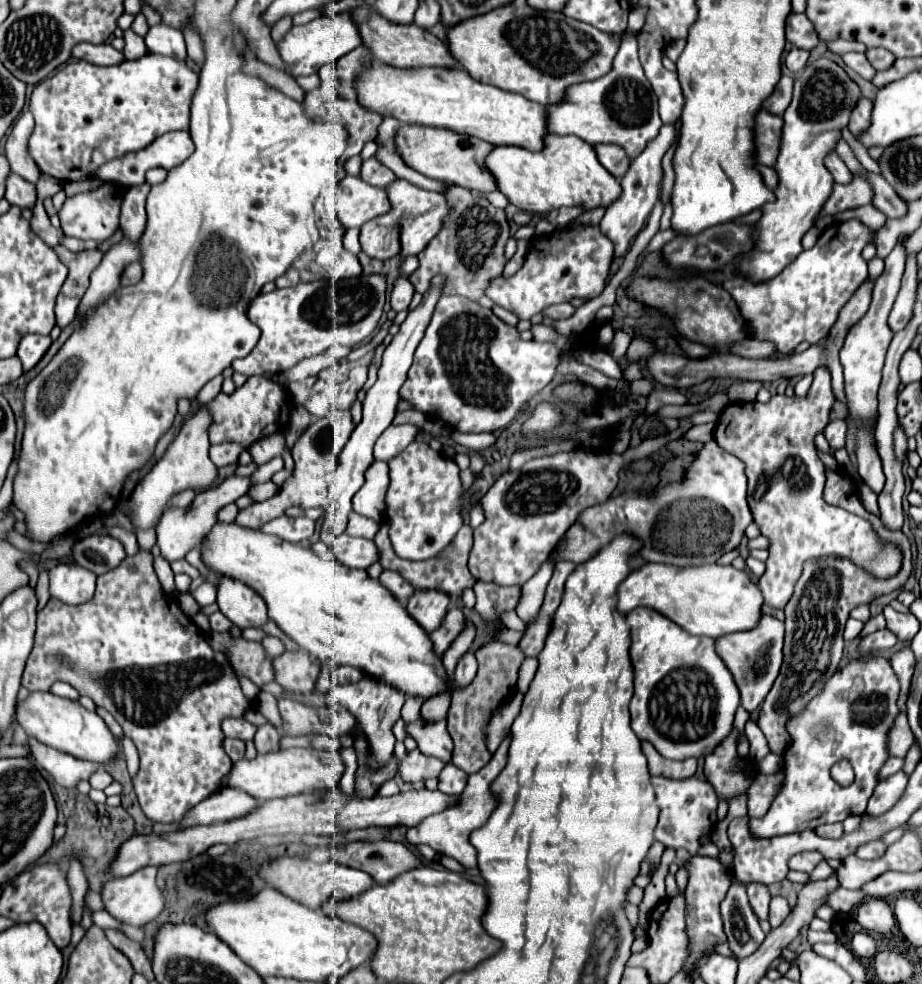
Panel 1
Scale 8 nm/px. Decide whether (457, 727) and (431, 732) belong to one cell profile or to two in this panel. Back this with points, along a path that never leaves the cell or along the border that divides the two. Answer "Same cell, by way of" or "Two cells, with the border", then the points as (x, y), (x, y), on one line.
Two cells, with the border (447, 720), (447, 730), (448, 733), (450, 733), (450, 737), (452, 737), (454, 742), (452, 762)

